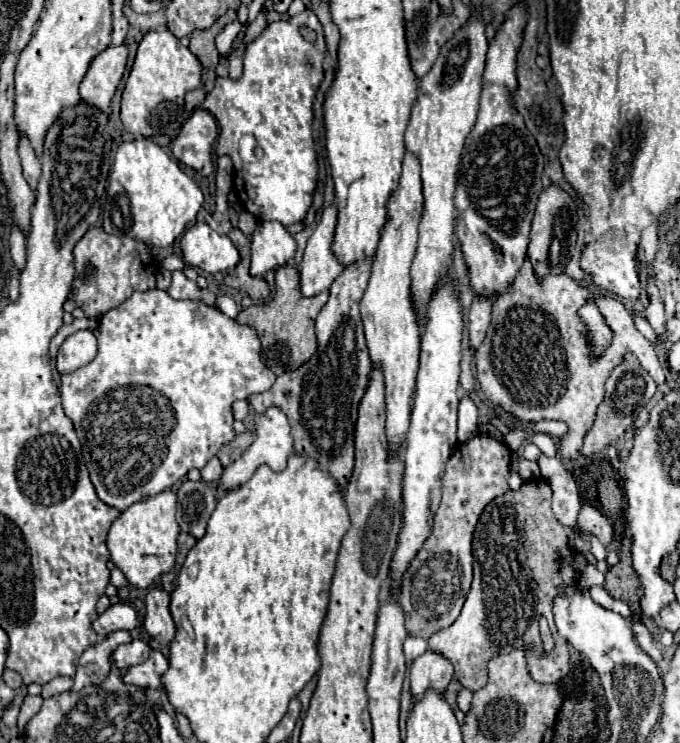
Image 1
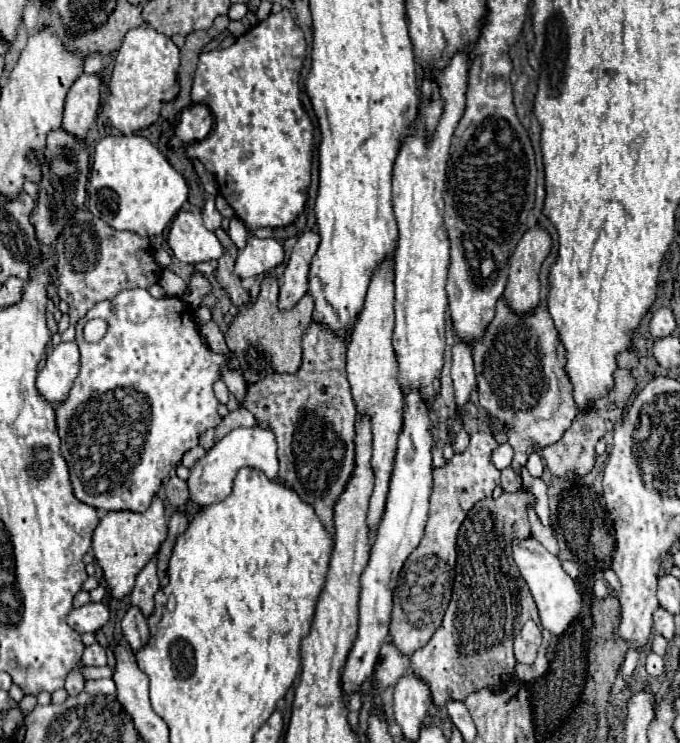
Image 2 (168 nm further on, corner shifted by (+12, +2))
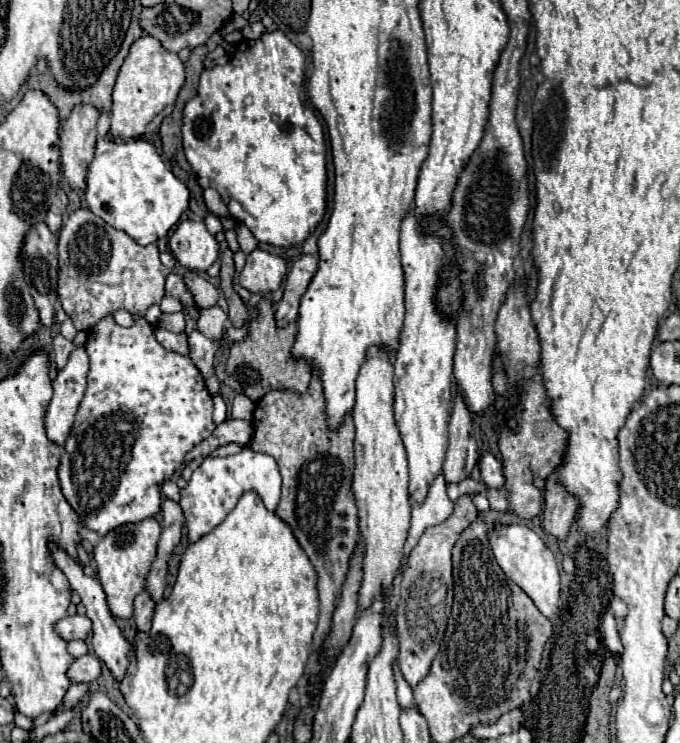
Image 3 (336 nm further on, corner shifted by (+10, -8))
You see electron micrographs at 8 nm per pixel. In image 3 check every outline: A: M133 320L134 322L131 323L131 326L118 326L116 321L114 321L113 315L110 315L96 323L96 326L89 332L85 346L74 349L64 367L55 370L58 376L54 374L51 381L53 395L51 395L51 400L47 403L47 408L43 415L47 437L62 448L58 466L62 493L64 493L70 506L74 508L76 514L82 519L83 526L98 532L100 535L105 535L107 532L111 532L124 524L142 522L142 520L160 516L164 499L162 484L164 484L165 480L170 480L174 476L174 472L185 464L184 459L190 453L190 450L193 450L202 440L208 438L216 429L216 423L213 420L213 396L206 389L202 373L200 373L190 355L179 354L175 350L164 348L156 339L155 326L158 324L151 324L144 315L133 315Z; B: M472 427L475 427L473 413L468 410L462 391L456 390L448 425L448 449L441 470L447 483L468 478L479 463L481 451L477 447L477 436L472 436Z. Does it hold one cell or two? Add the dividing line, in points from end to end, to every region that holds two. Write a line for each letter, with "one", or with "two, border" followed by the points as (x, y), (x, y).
A: two, border (85, 346), (84, 349), (88, 356), (85, 390), (62, 447)
B: one

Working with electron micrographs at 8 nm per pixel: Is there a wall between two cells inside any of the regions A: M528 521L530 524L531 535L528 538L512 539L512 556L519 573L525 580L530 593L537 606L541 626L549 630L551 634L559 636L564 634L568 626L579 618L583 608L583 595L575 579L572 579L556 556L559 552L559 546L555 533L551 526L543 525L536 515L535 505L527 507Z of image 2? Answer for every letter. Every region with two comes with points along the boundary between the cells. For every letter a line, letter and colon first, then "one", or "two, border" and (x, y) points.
A: two, border (530, 535), (535, 537), (555, 555)

